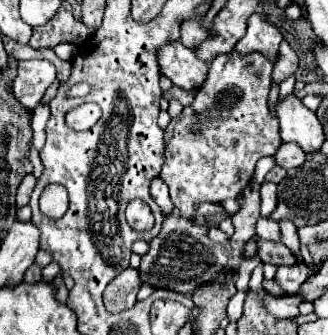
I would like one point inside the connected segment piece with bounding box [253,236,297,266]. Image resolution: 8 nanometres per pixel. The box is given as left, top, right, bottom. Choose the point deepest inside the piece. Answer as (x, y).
(275, 253)

